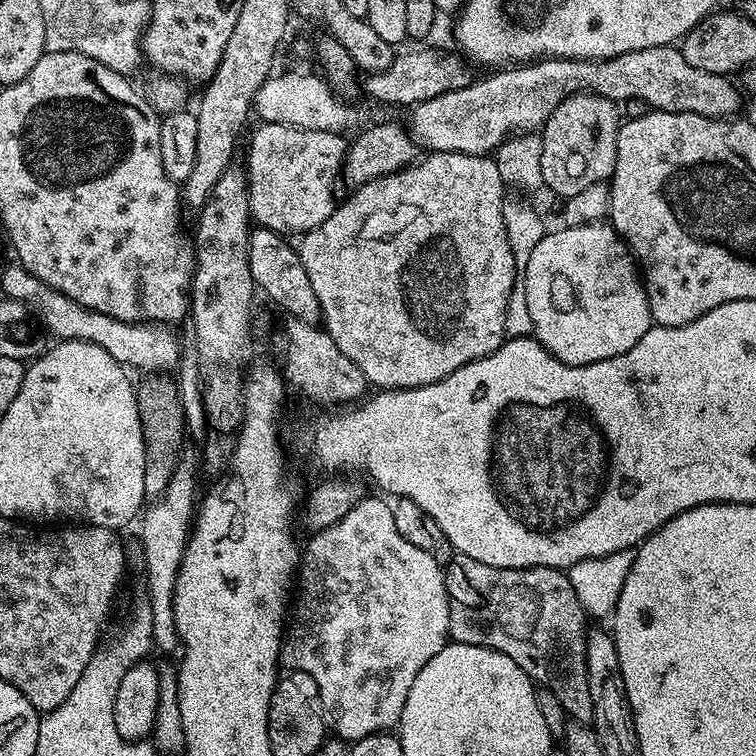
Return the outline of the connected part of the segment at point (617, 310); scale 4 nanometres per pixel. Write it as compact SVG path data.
M608 222L549 231L530 254L523 278L535 339L563 364L593 364L630 350L653 327L637 261Z

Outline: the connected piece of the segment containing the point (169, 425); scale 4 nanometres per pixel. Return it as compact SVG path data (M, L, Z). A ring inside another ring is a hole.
M149 375L145 379L148 381L138 388L141 420L144 423L144 442L148 445L144 479L144 495L148 498L160 497L166 490L186 445L184 414L180 406L180 395L177 392L177 381L171 375L170 377L160 375Z

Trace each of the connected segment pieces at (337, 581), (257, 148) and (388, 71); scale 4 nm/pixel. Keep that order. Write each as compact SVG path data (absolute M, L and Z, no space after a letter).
M369 495L358 501L345 517L332 526L320 532L311 533L312 541L302 552L302 559L298 569L298 587L294 592L294 607L290 612L290 623L286 628L286 648L292 651L295 671L310 674L318 686L320 695L320 714L324 717L325 725L332 728L337 737L345 742L355 742L373 736L379 732L388 732L399 725L402 710L406 706L406 694L410 694L410 686L414 686L414 678L418 678L418 670L438 654L444 645L449 643L448 627L450 626L450 606L448 605L448 591L444 581L445 569L434 562L432 553L418 550L418 546L410 546L402 534L398 534L398 526L394 526L392 504L379 495Z
M257 123L248 140L248 193L252 220L285 238L299 237L330 218L338 206L336 183L342 180L348 144L339 132Z
M428 48L397 55L391 66L369 73L364 78L364 90L370 97L384 104L408 108L454 89L462 89L472 82L474 76L468 72L465 59L457 53L454 54Z

